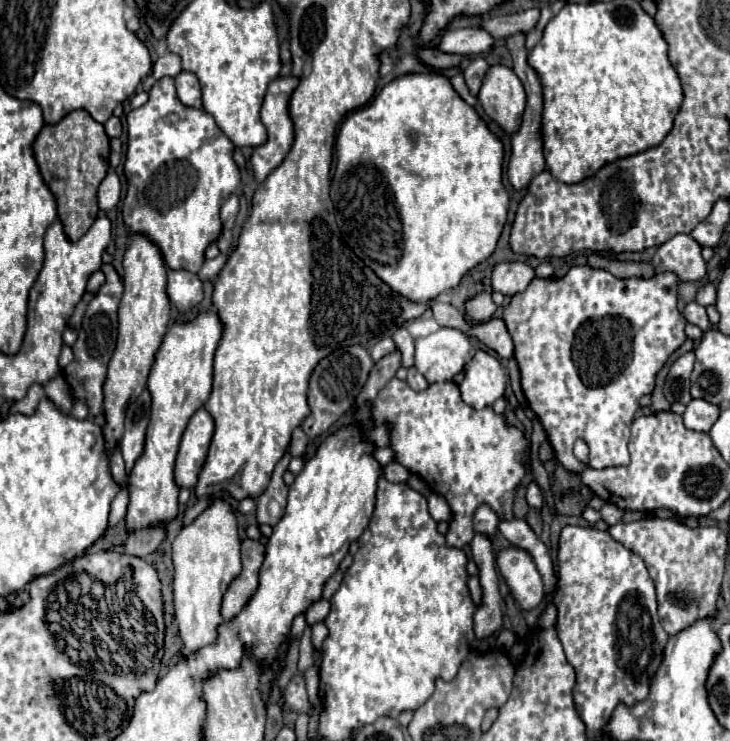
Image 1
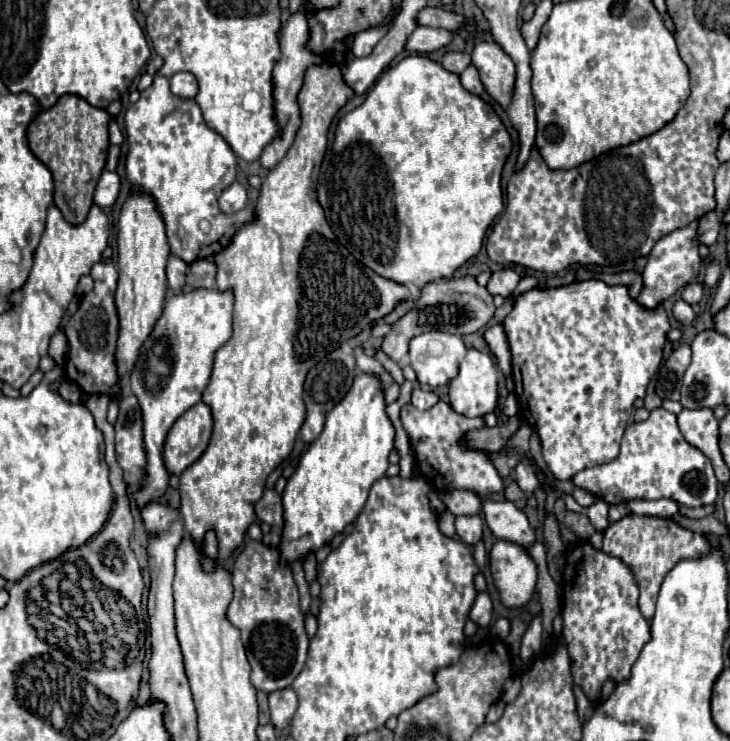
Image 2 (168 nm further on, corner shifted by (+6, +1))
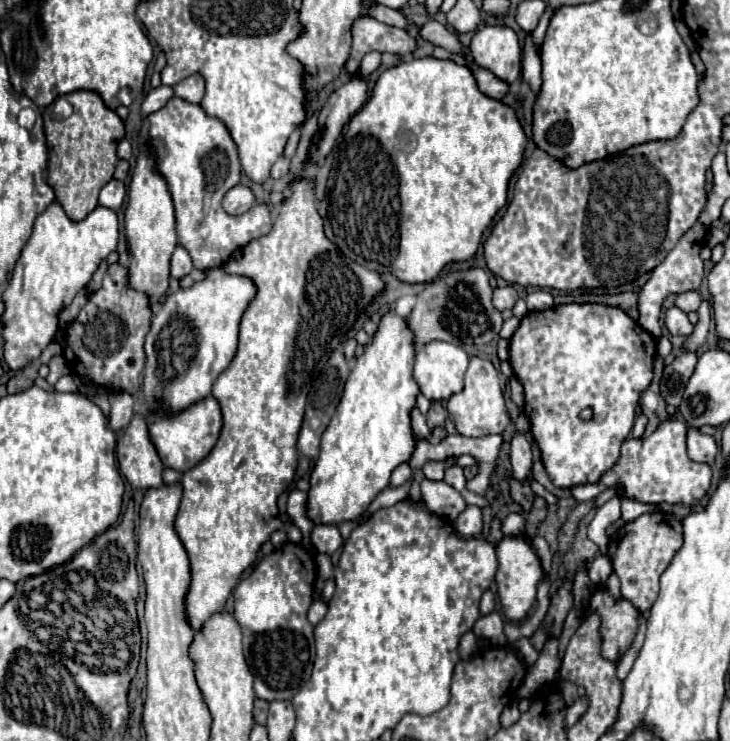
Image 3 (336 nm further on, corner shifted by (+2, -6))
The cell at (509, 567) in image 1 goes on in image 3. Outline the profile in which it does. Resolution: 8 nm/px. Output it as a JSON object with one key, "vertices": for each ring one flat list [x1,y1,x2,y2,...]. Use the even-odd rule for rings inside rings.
{"vertices":[[503,537,497,543,497,559,499,559,499,569,495,573,495,581,497,581,497,597,502,605,502,611,507,619,521,621,535,603,537,585,543,579,539,557,535,555,527,537]]}

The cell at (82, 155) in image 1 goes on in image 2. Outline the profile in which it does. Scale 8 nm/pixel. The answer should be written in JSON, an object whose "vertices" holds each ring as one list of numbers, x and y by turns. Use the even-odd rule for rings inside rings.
{"vertices":[[65,94,55,106,41,110,27,128,29,148,51,170,55,182,55,206,63,212,69,224,81,224,93,204,93,192,107,160,109,120,111,116,107,110,95,108,79,96]]}

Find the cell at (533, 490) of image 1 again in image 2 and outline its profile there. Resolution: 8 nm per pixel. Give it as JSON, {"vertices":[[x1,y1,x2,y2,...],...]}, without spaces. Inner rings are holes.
{"vertices":[[523,458,517,466,515,466,515,480,519,484,519,488,527,494,535,492,539,488,539,478,537,478,537,472,531,464,529,458]]}

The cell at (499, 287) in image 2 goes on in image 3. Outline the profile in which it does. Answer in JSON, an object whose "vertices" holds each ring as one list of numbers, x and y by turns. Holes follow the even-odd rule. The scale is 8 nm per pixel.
{"vertices":[[505,285,505,287,497,287,493,291,493,305,503,311,503,309,511,309,517,301,517,291,511,287,511,285]]}

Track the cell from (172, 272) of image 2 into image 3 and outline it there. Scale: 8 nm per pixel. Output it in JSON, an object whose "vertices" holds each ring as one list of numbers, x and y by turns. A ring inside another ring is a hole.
{"vertices":[[177,245,177,249,173,251,173,257,171,257,171,277,181,279,181,277,189,275,191,269,193,269,193,263,191,263,189,253,181,245]]}

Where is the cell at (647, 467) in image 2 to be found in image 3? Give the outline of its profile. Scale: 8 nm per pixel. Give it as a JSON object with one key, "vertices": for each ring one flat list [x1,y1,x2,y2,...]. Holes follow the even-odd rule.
{"vertices":[[667,419,649,437,629,437,621,445,621,457,607,473,601,475,597,483,585,483,573,487,573,497,577,501,591,501,605,489,619,489,623,497,641,503,675,503,675,505,697,505,711,487,711,467,705,463,695,463,685,451,687,423,679,419]]}

